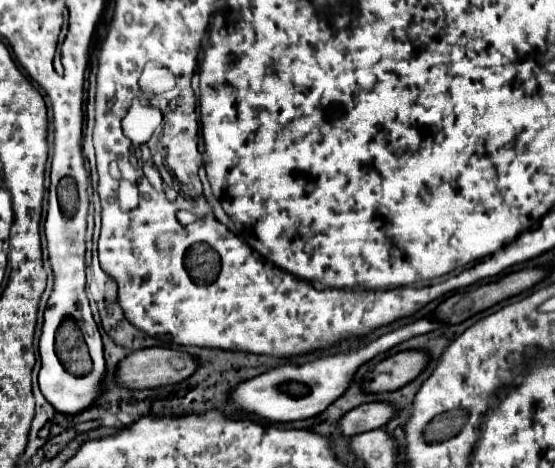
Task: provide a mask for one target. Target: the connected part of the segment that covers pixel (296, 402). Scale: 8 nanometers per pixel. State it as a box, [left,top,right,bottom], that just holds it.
[231,320,441,422]

